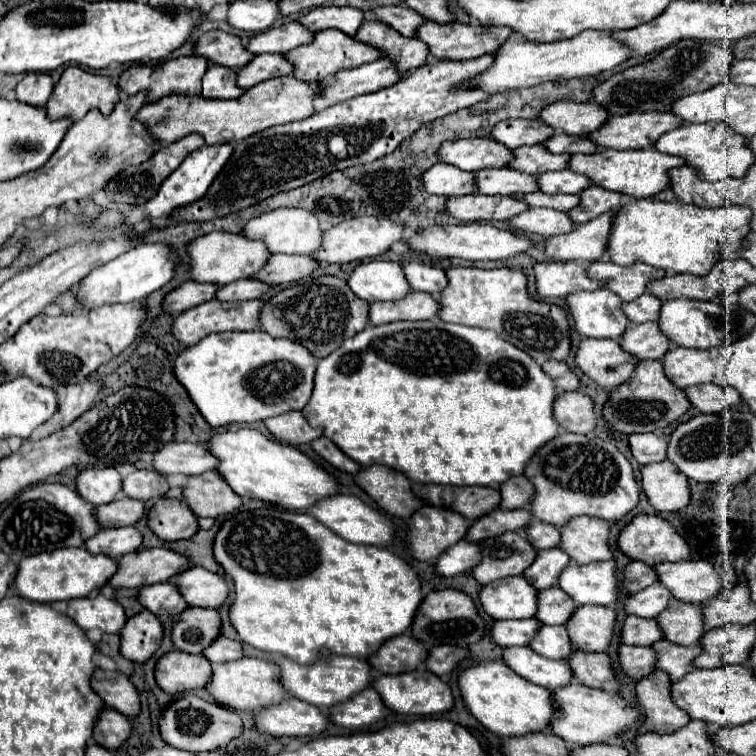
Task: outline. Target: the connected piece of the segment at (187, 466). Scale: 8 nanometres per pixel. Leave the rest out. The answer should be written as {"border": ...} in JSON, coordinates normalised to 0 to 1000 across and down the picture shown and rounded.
{"border":[[[222,586],[217,594],[212,594],[212,599],[204,602],[204,618],[217,628],[265,628],[286,620],[286,612],[291,610],[265,586]]]}

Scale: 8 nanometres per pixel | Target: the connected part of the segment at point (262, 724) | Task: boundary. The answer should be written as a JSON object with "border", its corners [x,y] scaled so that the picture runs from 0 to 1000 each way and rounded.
{"border":[[[381,922],[373,930],[352,935],[339,946],[339,962],[365,975],[421,972],[431,967],[434,956],[437,951],[431,943],[392,922]]]}

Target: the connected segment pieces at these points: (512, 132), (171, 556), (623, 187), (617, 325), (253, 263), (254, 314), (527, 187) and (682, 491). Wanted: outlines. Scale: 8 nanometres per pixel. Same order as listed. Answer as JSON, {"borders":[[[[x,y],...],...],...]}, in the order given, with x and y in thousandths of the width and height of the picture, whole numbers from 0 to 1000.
{"borders":[[[[672,157],[672,160],[661,160],[651,171],[651,181],[661,189],[667,187],[667,192],[672,192],[672,197],[720,189],[733,176],[735,173],[728,165],[720,165],[712,157]]],[[[206,724],[206,726],[188,726],[180,731],[169,731],[159,737],[156,755],[146,766],[146,774],[159,776],[190,776],[214,769],[225,769],[235,758],[251,750],[246,734],[233,729]]],[[[796,197],[783,205],[757,205],[757,210],[754,210],[754,224],[775,231],[786,245],[804,247],[807,253],[836,258],[841,263],[862,261],[862,258],[878,253],[886,245],[884,226],[889,221],[902,221],[902,218],[907,218],[907,213],[902,208],[873,202],[868,197],[844,197],[844,200]]],[[[807,382],[767,385],[762,390],[751,390],[749,398],[767,443],[807,448],[825,443],[831,433],[831,419],[823,411],[825,398]]],[[[275,308],[265,316],[257,316],[249,324],[249,335],[251,335],[254,369],[265,374],[286,374],[291,380],[315,369],[336,366],[354,348],[360,337],[349,319],[328,316],[323,311],[310,311],[310,308]]],[[[280,396],[275,401],[267,401],[262,406],[254,406],[243,414],[238,414],[230,422],[228,440],[238,454],[246,459],[259,456],[265,448],[270,448],[278,440],[294,440],[294,438],[336,438],[344,433],[344,411],[352,398],[347,396],[333,396],[333,398],[320,398],[320,401],[294,401],[288,396]]],[[[677,221],[632,226],[632,253],[640,258],[696,258],[712,253],[709,231]]],[[[886,610],[849,618],[849,644],[868,676],[899,676],[913,665],[910,631]]]]}

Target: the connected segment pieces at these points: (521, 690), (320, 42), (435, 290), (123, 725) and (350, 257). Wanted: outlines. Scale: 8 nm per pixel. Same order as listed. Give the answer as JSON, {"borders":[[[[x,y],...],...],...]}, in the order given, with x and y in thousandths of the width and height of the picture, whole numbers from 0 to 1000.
{"borders":[[[[643,874],[616,885],[608,893],[608,917],[622,943],[651,970],[661,975],[690,975],[698,970],[720,970],[733,951],[730,917],[680,890],[664,874]]],[[[431,38],[431,41],[418,41],[413,57],[399,60],[399,62],[394,62],[389,67],[381,67],[376,75],[389,86],[386,99],[394,107],[421,110],[421,107],[431,104],[434,99],[442,99],[450,91],[466,91],[466,89],[481,86],[487,81],[500,78],[503,73],[497,73],[497,67],[492,67],[492,62],[481,62],[481,57],[471,57],[471,52],[455,46],[455,44],[444,41],[444,38]]],[[[540,348],[534,351],[537,369],[548,385],[563,385],[569,390],[582,390],[585,382],[593,377],[593,366],[587,356],[569,353],[561,348]]],[[[140,938],[127,956],[124,980],[146,993],[153,993],[169,980],[172,970],[175,970],[175,956],[159,940]]],[[[466,287],[434,306],[429,306],[429,316],[426,316],[426,327],[421,335],[415,335],[415,343],[421,343],[423,348],[463,348],[463,345],[479,345],[487,340],[497,340],[511,335],[524,319],[532,316],[532,306],[534,298],[529,292],[516,292],[511,287]]]]}

